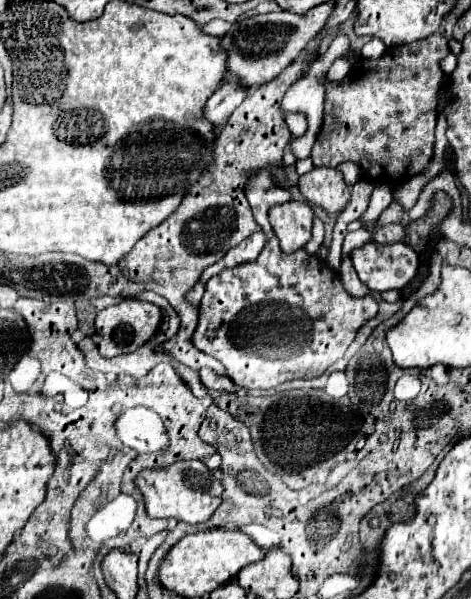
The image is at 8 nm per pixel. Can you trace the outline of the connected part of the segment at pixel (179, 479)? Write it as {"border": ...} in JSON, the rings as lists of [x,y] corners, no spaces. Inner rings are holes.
{"border":[[[179,461],[167,469],[141,471],[137,477],[137,487],[143,491],[145,507],[149,517],[155,519],[177,519],[183,523],[205,523],[221,505],[223,485],[221,479],[201,461]]]}

